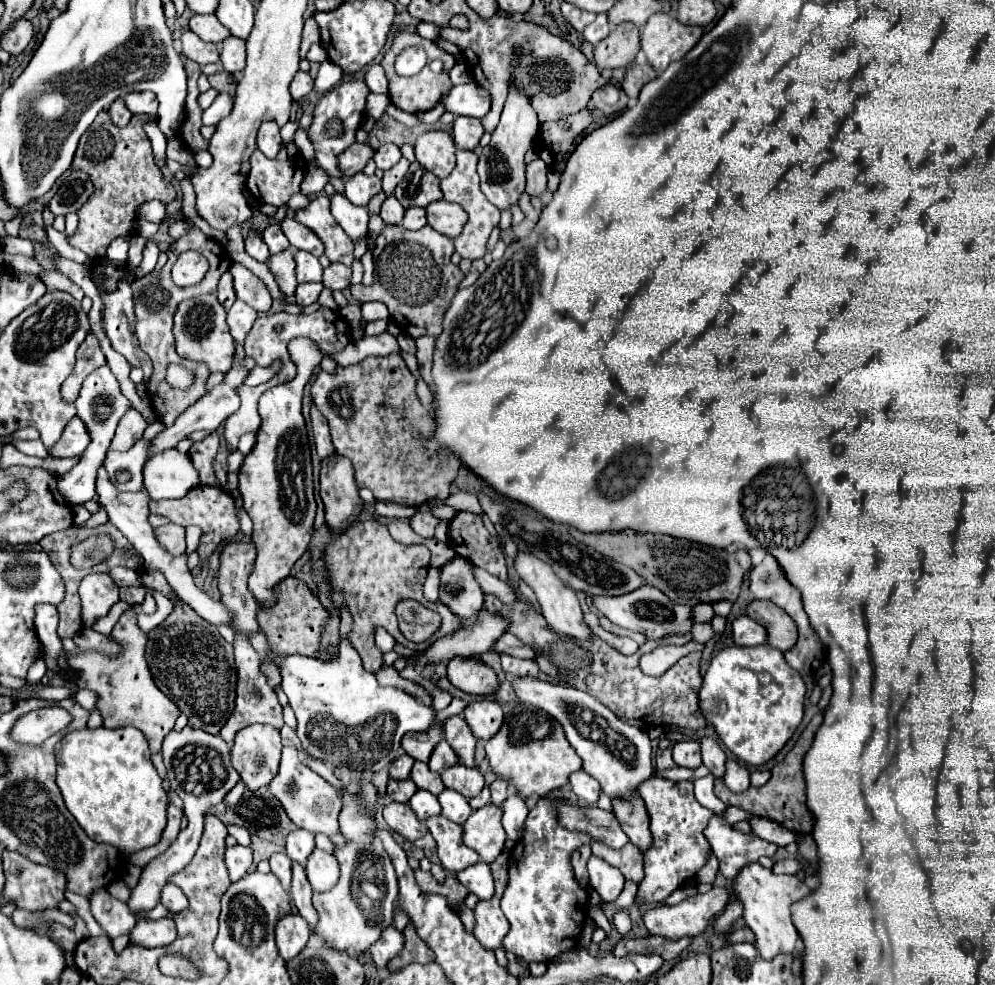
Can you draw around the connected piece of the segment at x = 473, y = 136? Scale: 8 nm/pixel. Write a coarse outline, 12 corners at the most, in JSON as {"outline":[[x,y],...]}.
{"outline":[[457,117],[453,141],[473,151],[483,135],[479,119]]}

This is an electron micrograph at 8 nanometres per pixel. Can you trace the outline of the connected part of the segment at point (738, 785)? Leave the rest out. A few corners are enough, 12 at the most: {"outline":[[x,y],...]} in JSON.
{"outline":[[727,759],[725,785],[735,793],[749,787],[749,771]]}

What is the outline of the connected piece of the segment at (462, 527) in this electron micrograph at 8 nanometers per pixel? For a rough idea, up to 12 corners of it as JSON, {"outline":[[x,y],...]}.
{"outline":[[479,515],[449,523],[457,555],[509,583],[505,555]]}

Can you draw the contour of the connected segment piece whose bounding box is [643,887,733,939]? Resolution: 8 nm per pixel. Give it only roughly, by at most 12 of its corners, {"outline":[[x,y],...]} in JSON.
{"outline":[[713,887],[679,905],[645,911],[651,935],[695,937],[733,897]]}

